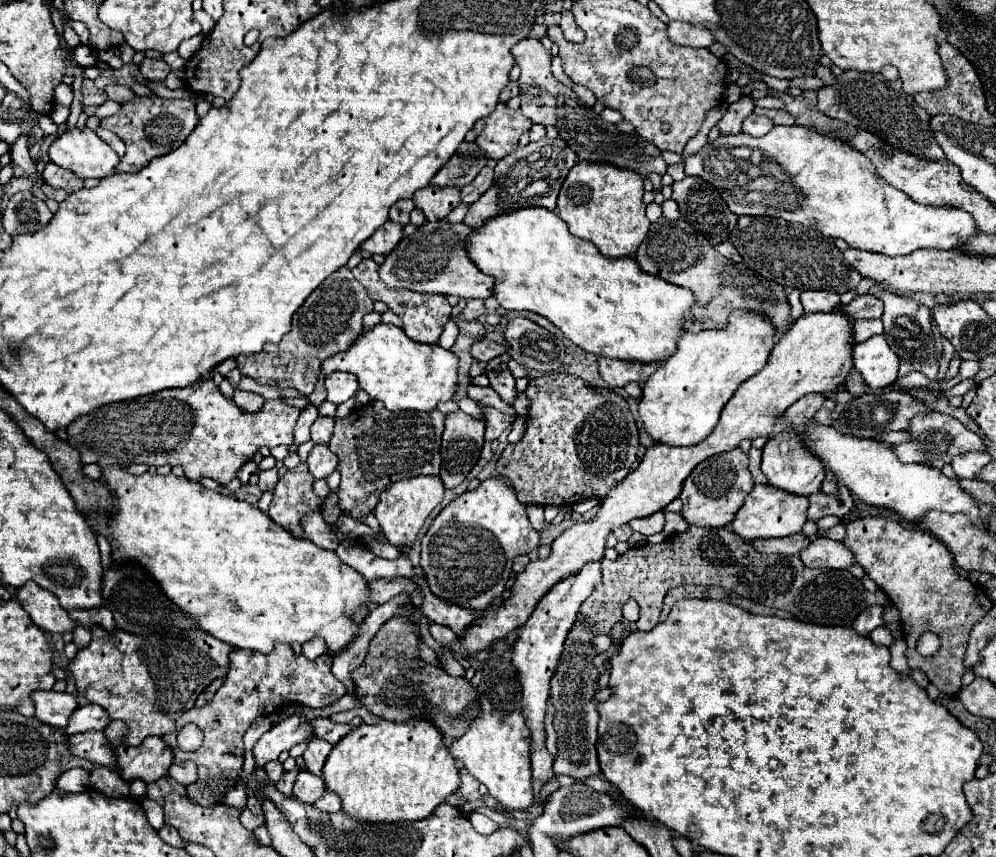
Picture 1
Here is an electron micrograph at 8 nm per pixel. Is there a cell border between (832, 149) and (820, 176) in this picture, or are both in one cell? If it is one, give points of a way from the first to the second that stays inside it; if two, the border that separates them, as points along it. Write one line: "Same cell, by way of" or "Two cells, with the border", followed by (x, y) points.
Same cell, by way of (812, 175)

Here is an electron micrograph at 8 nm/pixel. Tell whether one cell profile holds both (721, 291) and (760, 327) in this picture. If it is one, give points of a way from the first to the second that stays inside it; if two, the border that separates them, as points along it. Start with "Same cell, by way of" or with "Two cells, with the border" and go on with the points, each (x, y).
Two cells, with the border (687, 333), (698, 333), (699, 331), (709, 329), (723, 330), (727, 328), (730, 314), (740, 311), (765, 316), (775, 328), (778, 336)

